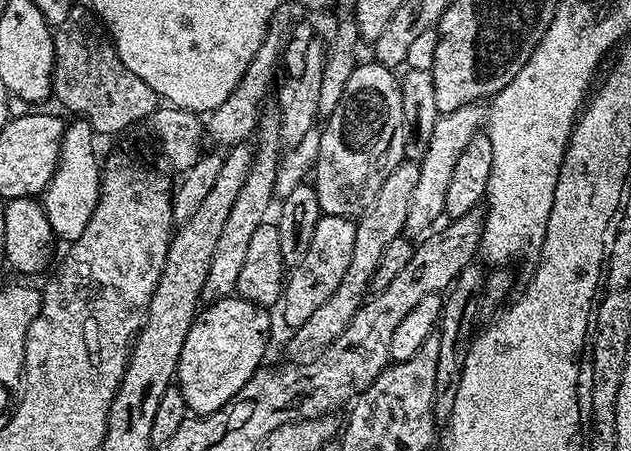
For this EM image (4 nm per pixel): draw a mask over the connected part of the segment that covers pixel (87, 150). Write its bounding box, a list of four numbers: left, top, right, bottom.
[42,119,102,242]

